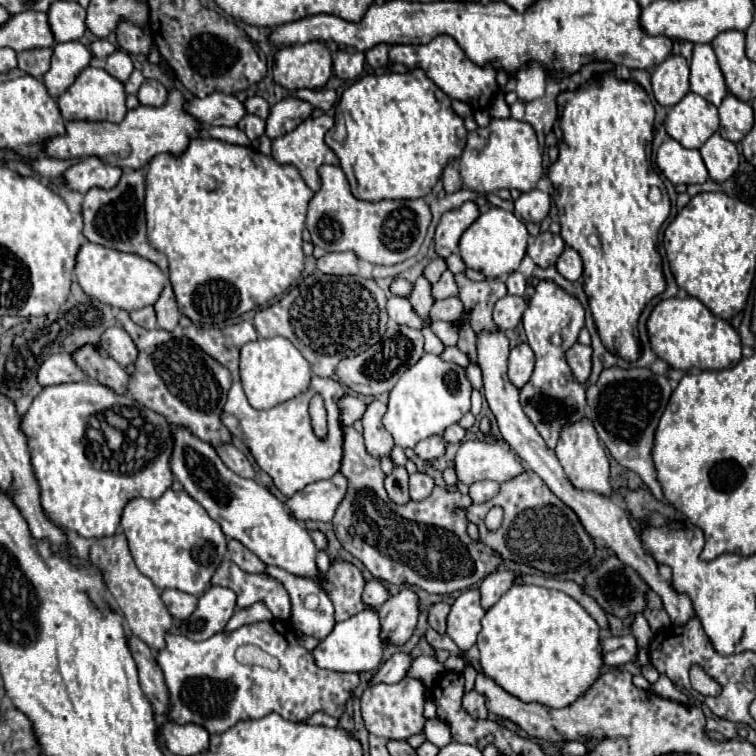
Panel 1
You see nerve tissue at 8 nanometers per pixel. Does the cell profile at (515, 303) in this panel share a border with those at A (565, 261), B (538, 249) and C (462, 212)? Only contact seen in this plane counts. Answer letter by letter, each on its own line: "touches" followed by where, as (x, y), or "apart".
A: apart
B: apart
C: apart

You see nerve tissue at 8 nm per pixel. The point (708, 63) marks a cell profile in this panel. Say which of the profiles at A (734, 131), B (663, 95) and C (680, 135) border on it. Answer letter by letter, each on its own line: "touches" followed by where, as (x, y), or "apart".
A: touches (722, 99)
B: touches (689, 75)
C: touches (704, 98)

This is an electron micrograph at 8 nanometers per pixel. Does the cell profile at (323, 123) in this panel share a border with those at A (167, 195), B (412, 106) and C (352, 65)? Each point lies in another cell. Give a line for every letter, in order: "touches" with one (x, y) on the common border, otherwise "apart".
A: touches (296, 169)
B: touches (325, 135)
C: apart

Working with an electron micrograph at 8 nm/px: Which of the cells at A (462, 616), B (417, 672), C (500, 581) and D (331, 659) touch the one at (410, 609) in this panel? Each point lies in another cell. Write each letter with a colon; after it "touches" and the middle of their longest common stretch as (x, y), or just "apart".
A: apart
B: apart
C: apart
D: touches (379, 628)

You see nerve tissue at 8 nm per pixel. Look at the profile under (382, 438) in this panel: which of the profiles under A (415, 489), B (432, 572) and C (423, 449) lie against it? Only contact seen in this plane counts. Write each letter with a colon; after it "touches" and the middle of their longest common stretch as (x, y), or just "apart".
A: apart
B: touches (366, 448)
C: apart

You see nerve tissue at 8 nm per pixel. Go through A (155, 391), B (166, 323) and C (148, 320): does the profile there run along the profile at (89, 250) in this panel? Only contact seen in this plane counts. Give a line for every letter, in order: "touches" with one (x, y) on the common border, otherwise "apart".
A: touches (123, 309)
B: touches (161, 293)
C: touches (141, 307)

